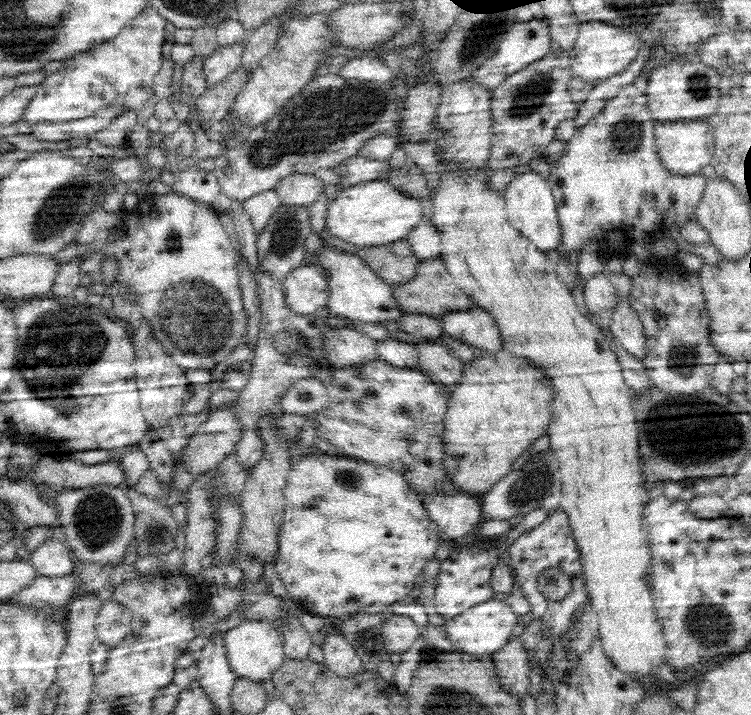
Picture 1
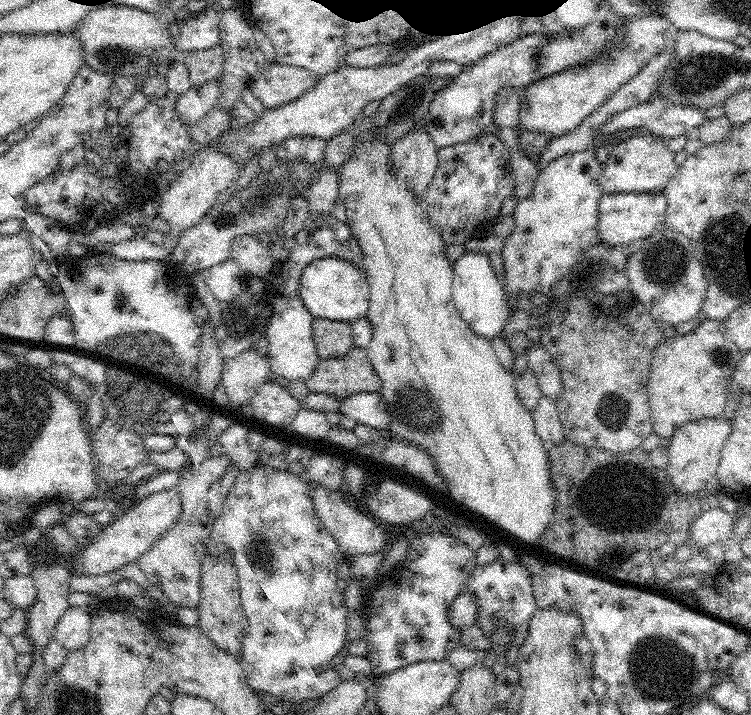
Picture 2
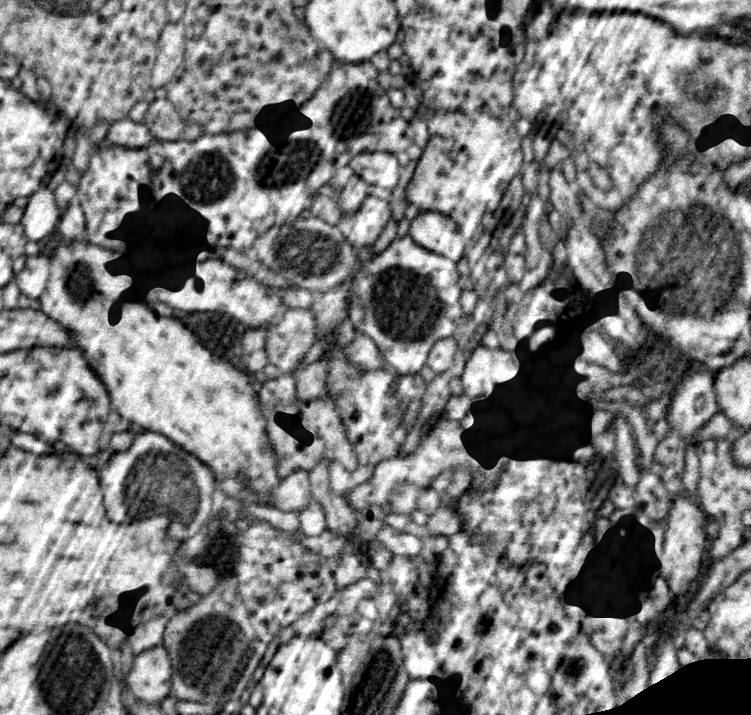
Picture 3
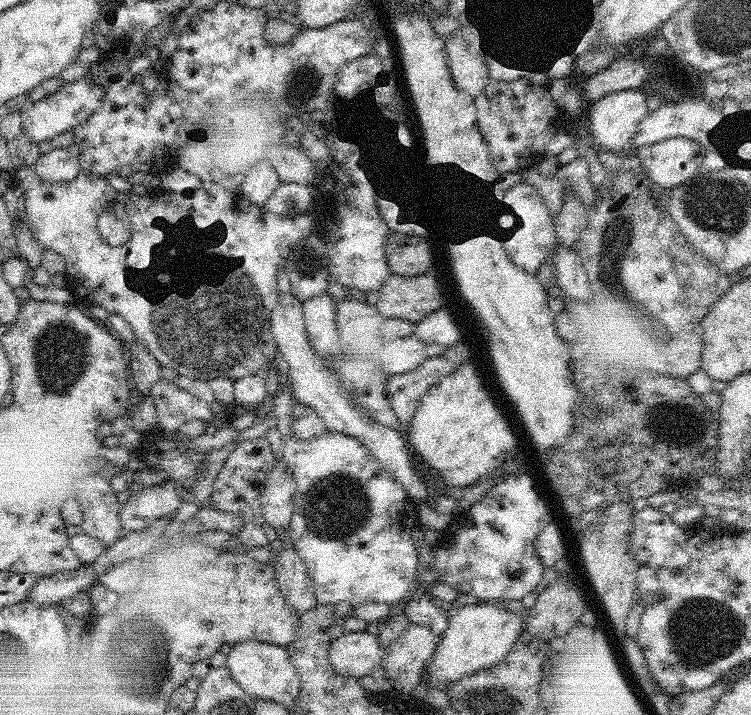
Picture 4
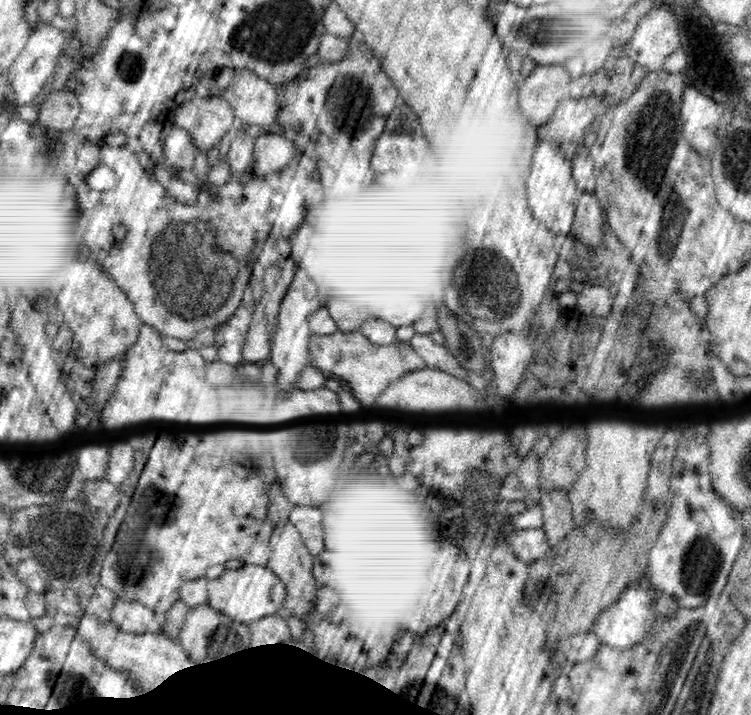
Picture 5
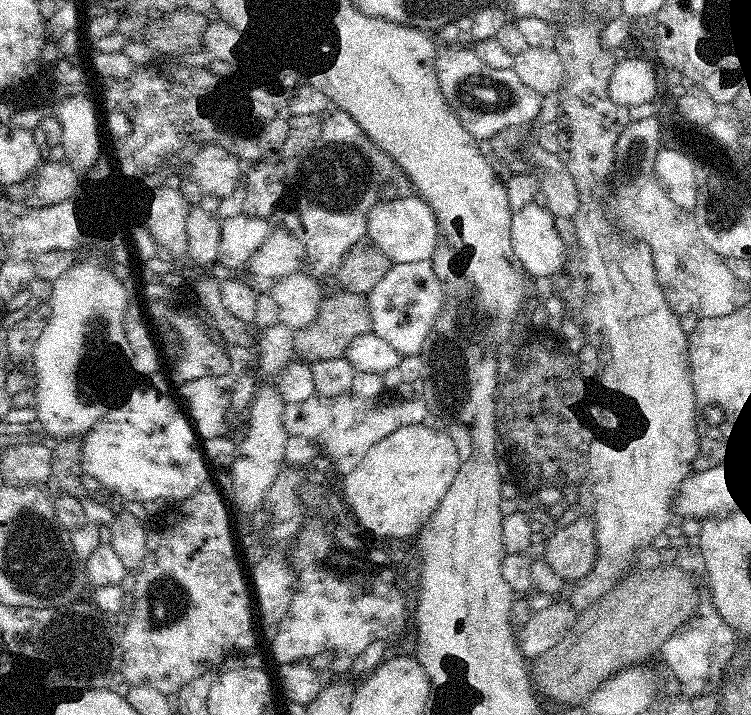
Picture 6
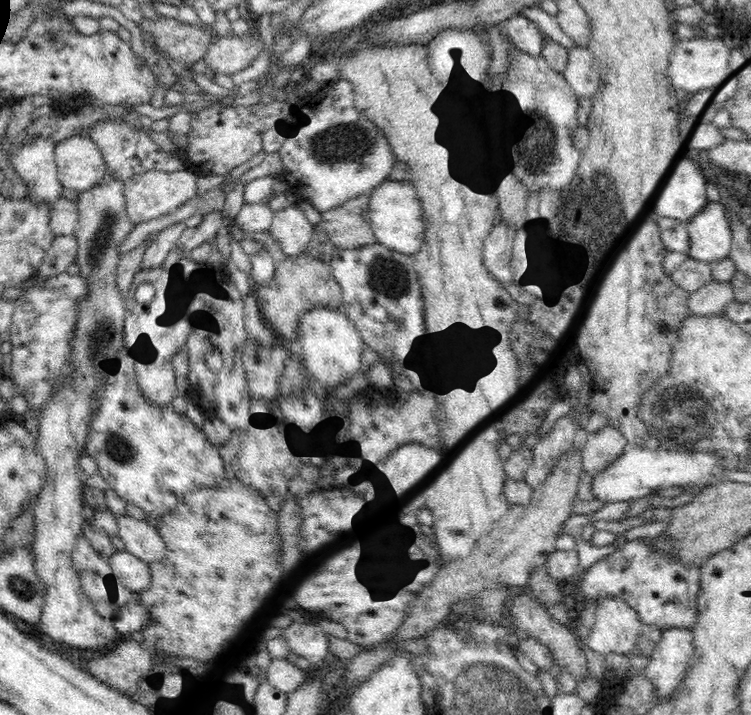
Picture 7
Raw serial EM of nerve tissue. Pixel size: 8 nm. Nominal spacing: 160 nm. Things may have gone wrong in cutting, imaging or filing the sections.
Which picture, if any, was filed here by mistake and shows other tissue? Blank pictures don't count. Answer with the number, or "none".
3

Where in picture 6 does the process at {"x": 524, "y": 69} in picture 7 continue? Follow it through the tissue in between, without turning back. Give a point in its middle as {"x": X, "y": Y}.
{"x": 520, "y": 156}

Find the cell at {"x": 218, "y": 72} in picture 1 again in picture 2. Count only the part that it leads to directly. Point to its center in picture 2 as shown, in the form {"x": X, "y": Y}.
{"x": 192, "y": 107}

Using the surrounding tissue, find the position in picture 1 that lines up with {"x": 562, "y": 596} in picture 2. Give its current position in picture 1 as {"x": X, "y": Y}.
{"x": 613, "y": 555}

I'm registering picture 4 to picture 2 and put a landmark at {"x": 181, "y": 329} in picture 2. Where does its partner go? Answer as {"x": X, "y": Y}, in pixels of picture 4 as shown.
{"x": 251, "y": 257}

